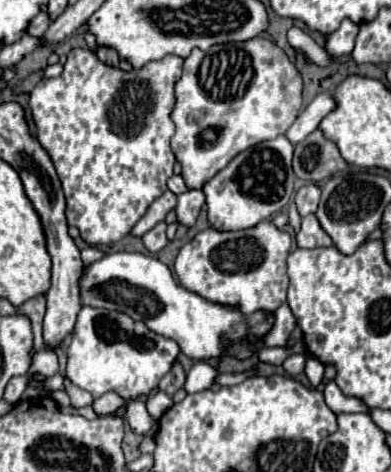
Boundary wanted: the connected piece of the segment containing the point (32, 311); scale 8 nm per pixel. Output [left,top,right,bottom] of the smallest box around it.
[16,295,46,349]

